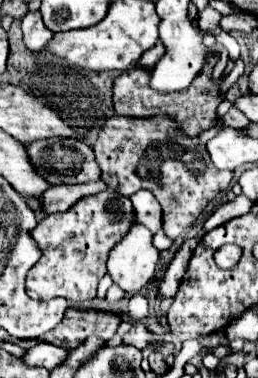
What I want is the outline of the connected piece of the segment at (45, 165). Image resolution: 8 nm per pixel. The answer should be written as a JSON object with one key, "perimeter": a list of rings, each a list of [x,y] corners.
{"perimeter":[[[45,138],[45,140],[35,140],[27,146],[27,154],[37,168],[37,172],[47,180],[51,186],[59,184],[85,184],[85,182],[95,182],[99,180],[99,166],[95,162],[93,148],[83,144],[77,138]]]}

